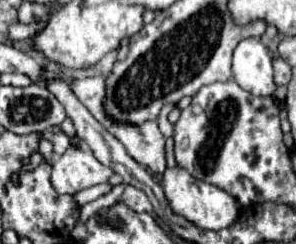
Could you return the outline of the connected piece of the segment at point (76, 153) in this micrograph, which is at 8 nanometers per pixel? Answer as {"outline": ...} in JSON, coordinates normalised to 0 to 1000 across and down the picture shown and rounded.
{"outline":[[[230,607],[182,672],[169,746],[196,795],[250,795],[264,779],[365,746],[385,705],[338,672],[304,607]]]}

